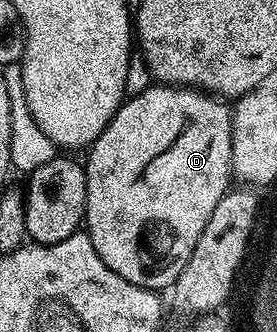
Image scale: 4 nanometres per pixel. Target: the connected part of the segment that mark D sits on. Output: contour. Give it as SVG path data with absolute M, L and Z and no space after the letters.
M150 85L138 95L130 95L122 102L121 108L113 114L109 124L99 133L99 137L88 148L89 160L84 160L85 180L87 181L87 201L85 202L84 230L91 237L91 245L95 245L95 253L103 257L107 269L119 273L123 281L131 281L131 285L145 287L148 291L164 292L164 287L172 288L177 282L179 273L183 273L183 265L191 261L191 253L195 253L195 245L207 225L211 221L211 213L215 213L215 205L230 190L233 175L233 113L230 104L224 98L212 93L202 93L191 87L176 85Z

